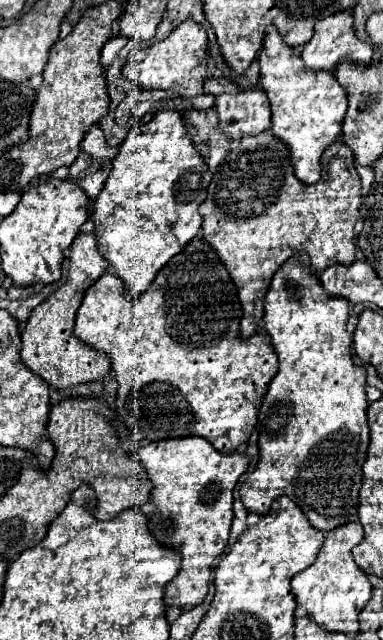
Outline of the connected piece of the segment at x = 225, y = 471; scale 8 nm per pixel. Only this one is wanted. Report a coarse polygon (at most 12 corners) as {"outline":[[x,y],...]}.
{"outline":[[182,437],[136,451],[152,537],[180,551],[166,607],[204,601],[248,457]]}

